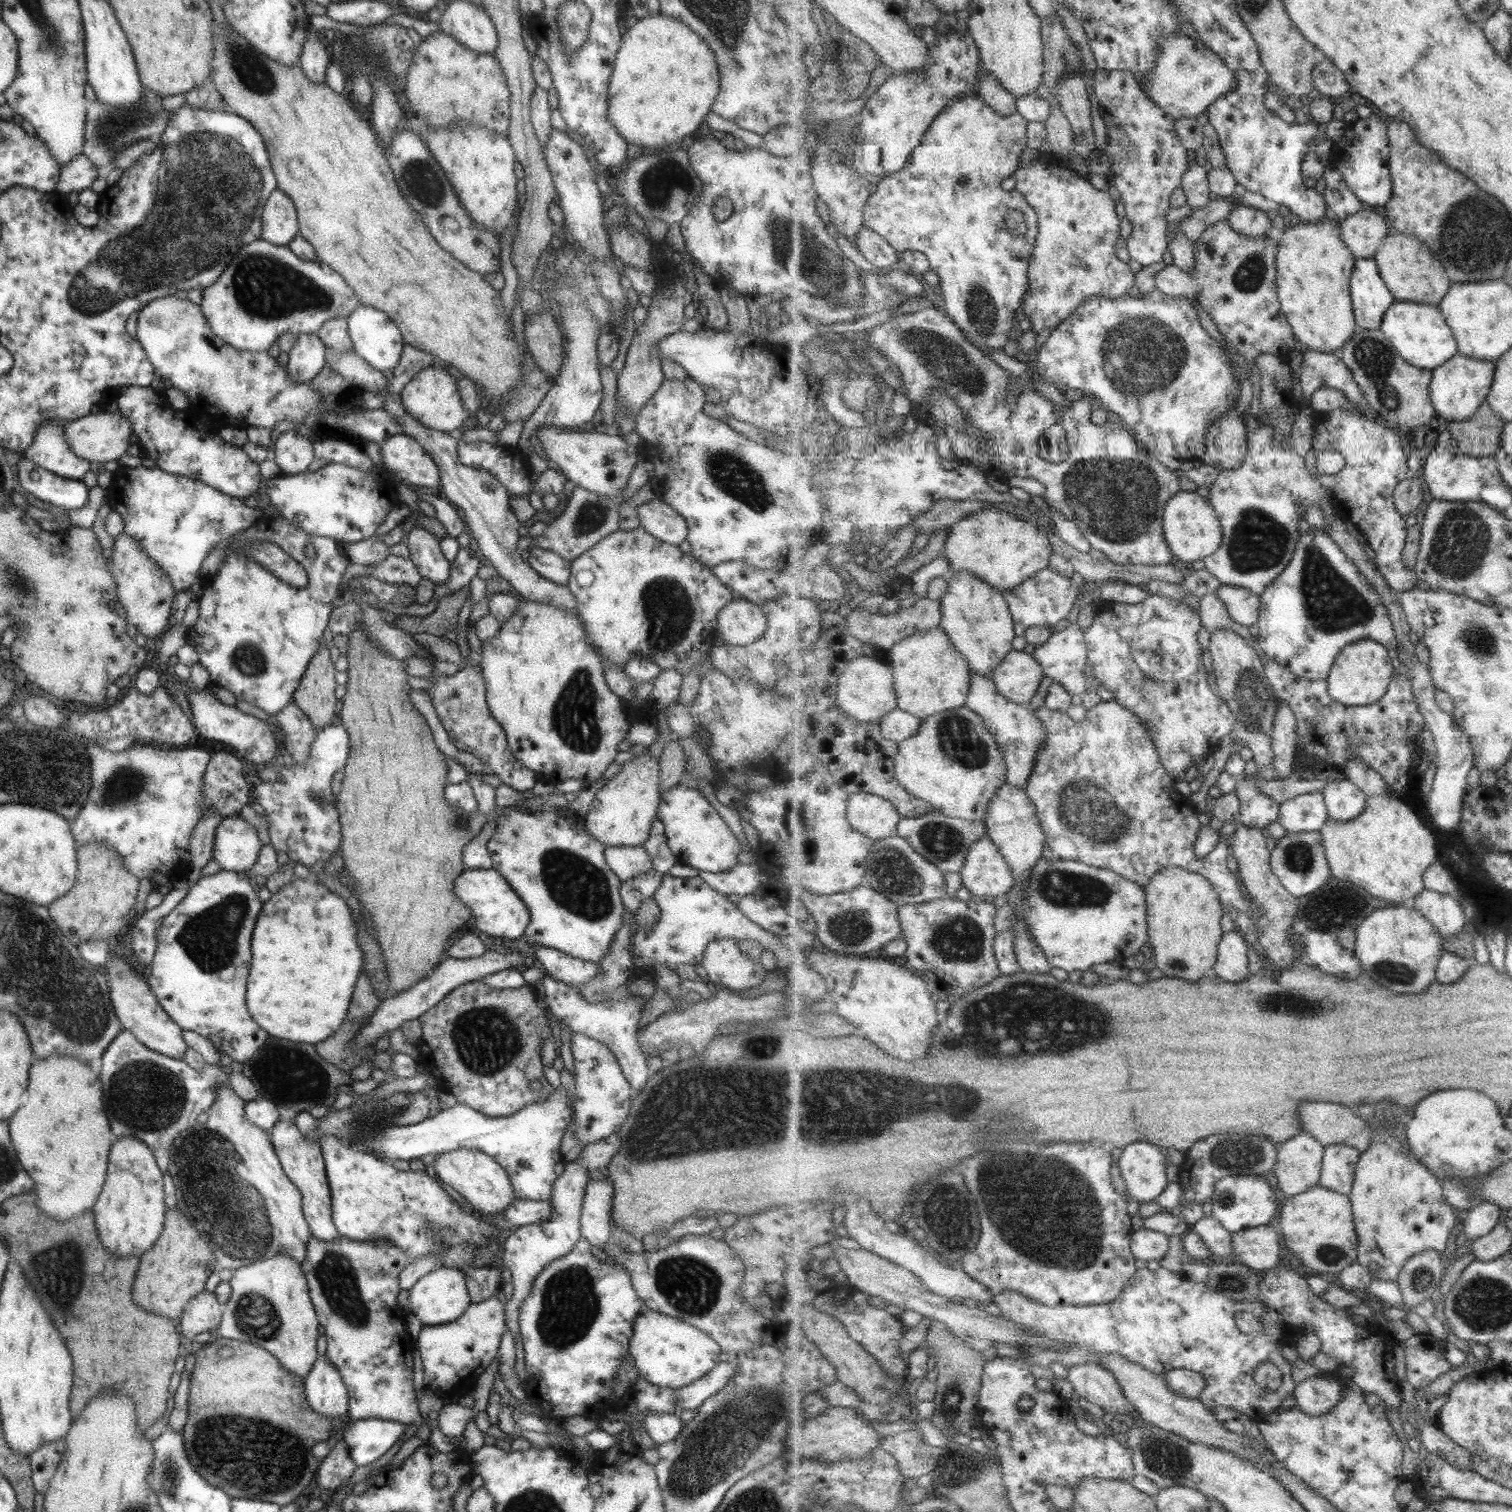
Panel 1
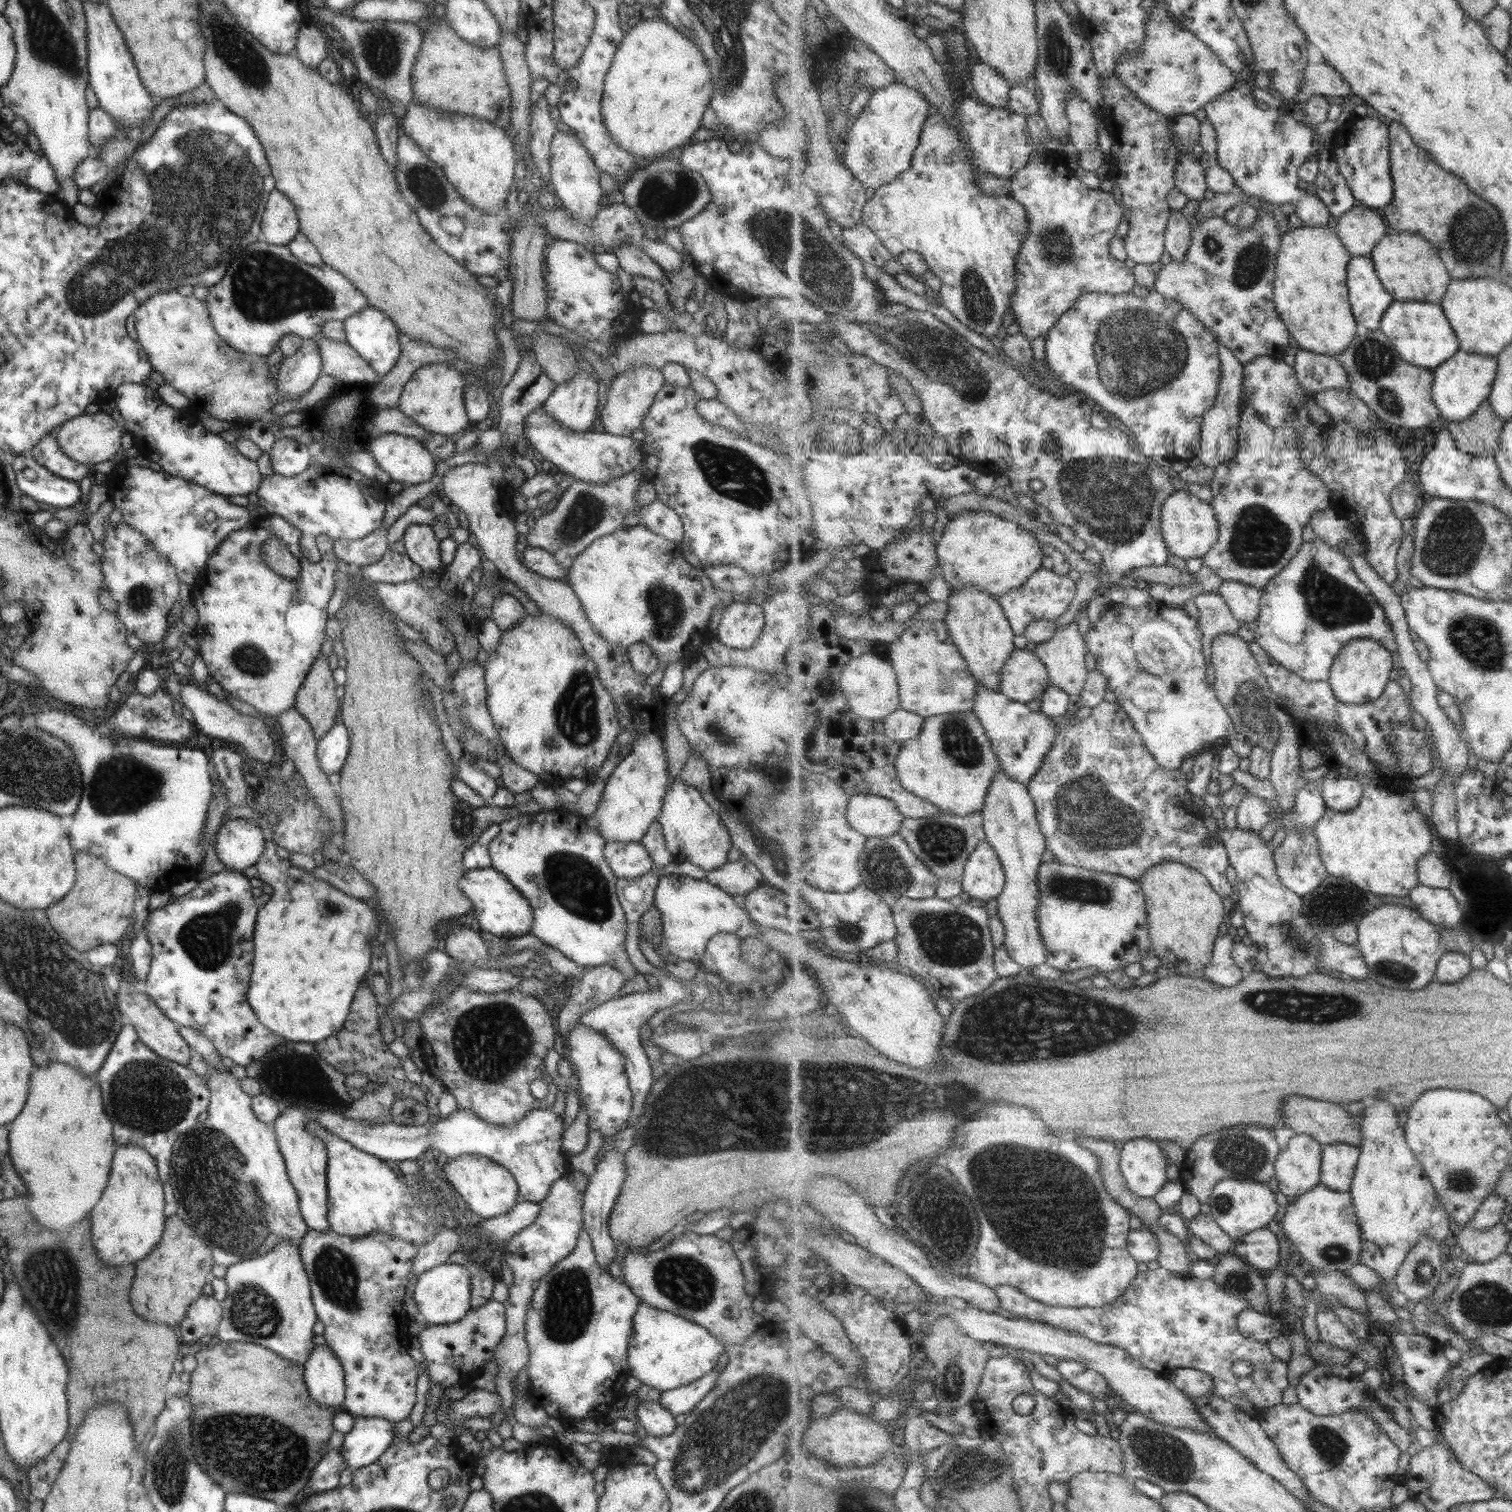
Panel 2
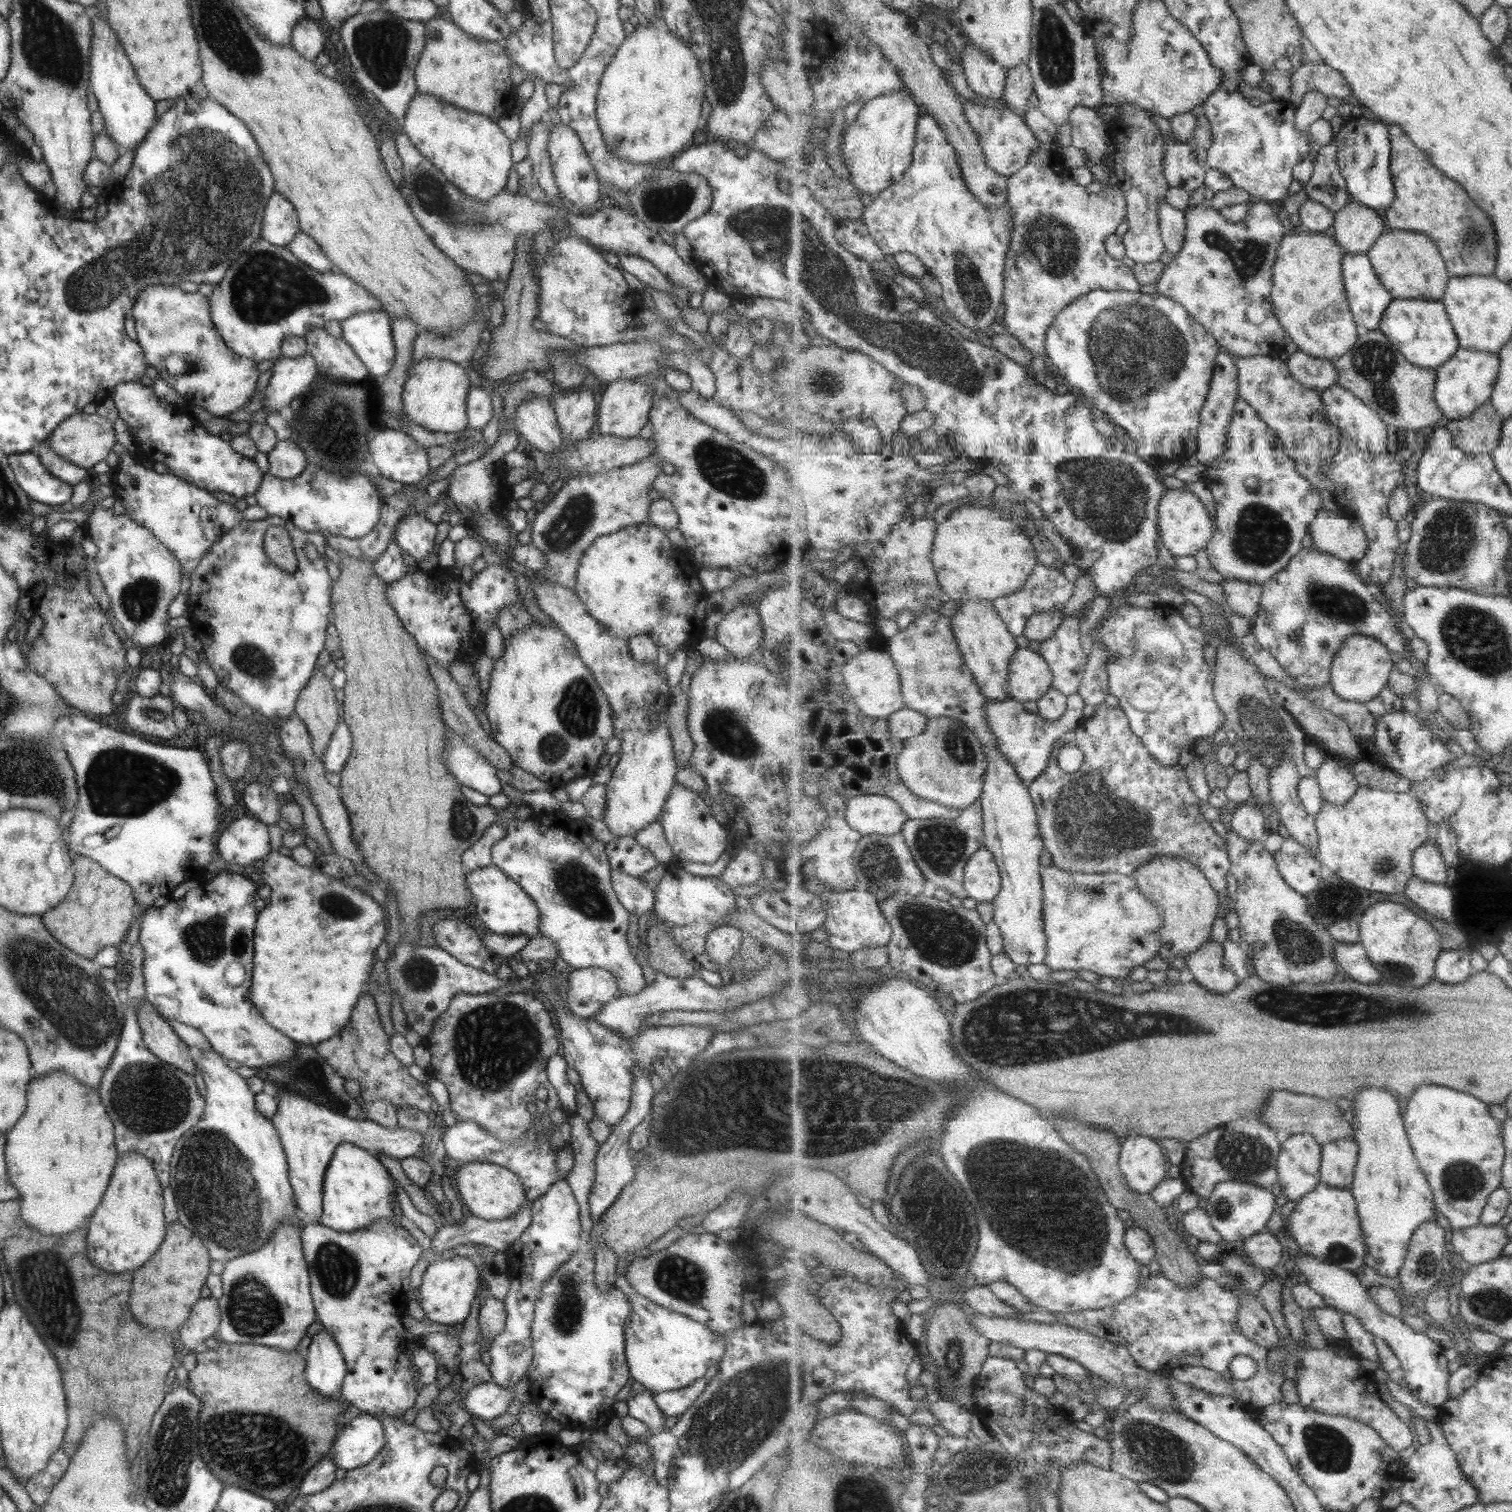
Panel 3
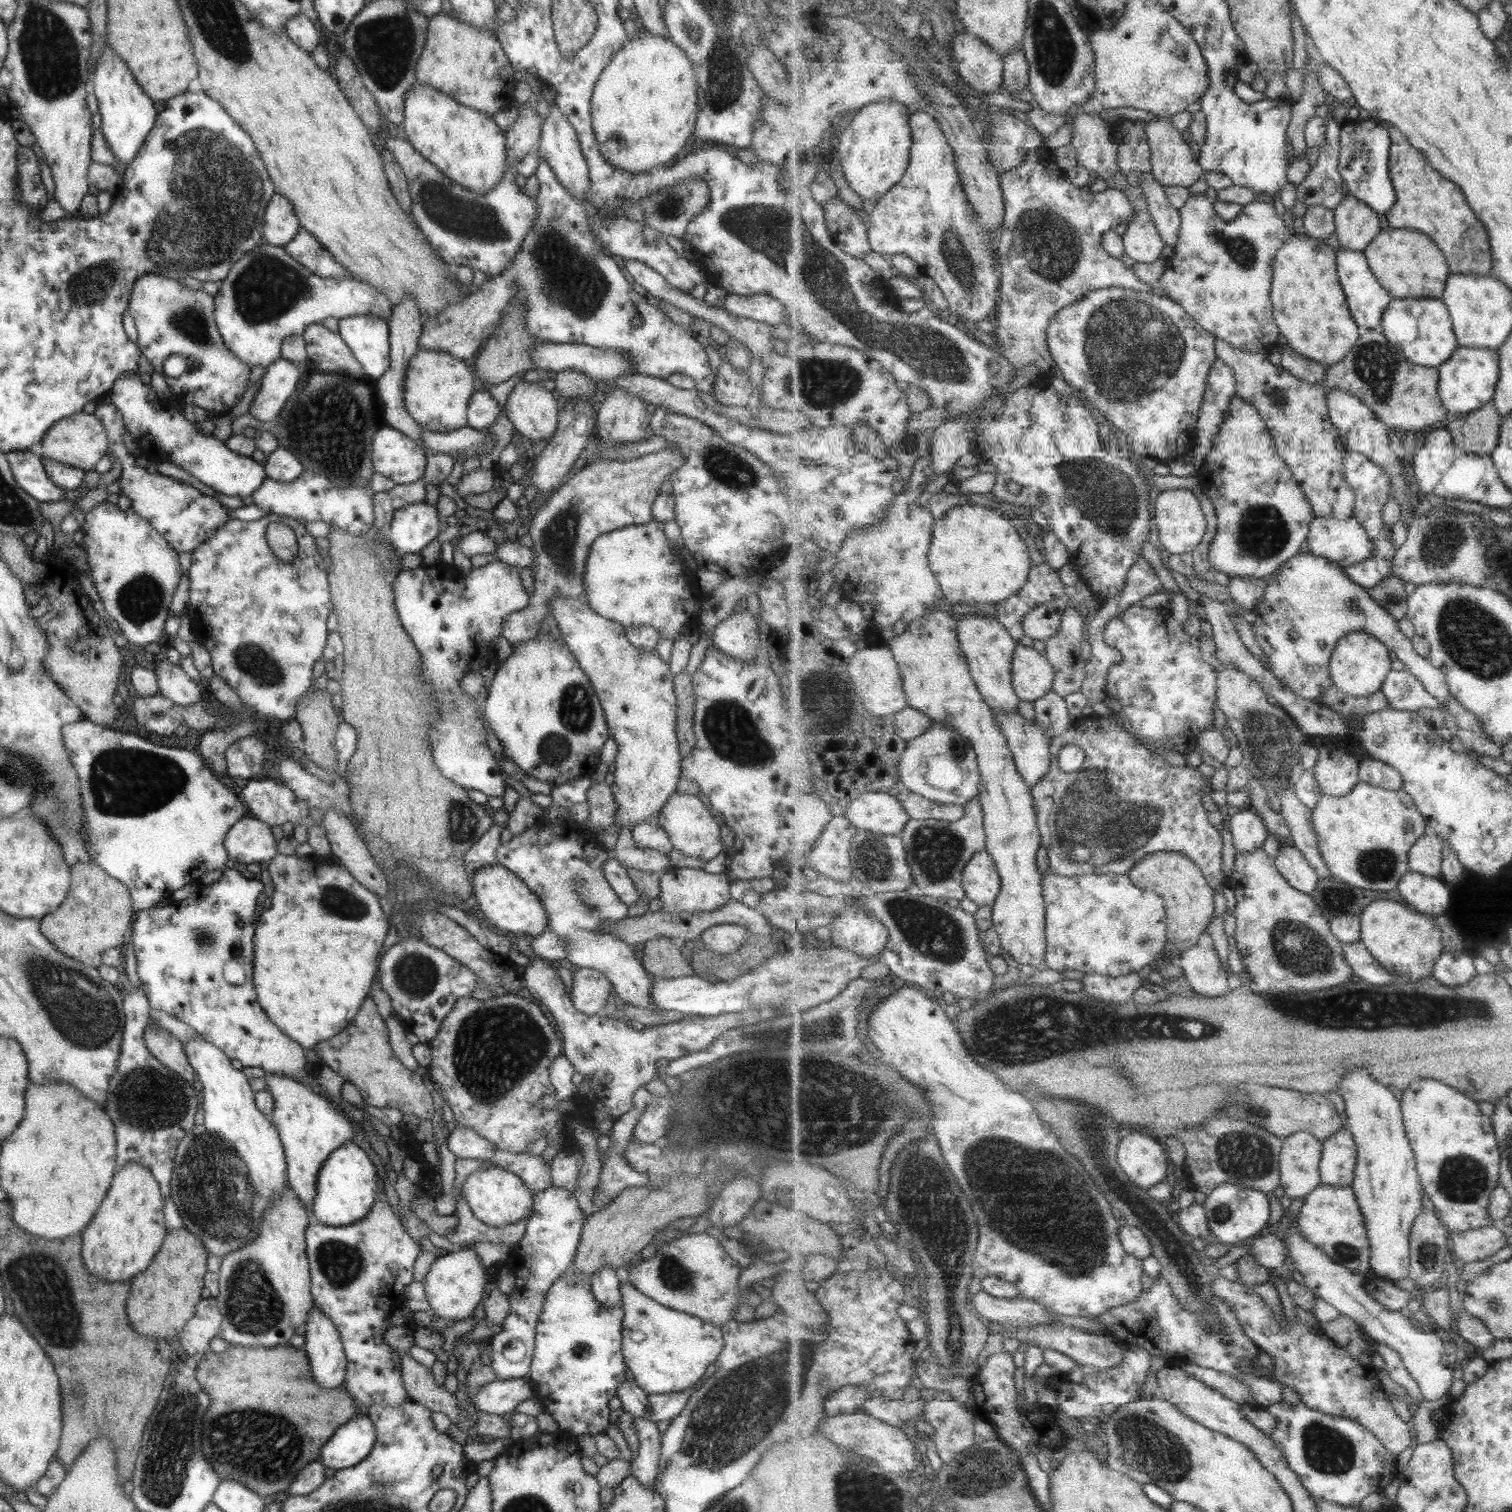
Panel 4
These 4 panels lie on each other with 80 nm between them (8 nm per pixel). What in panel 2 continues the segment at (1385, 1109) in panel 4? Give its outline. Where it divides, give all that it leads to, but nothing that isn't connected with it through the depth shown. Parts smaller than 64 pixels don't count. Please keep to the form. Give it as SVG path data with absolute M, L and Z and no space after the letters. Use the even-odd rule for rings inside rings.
M1377 1098L1361 1120L1360 1160L1350 1190L1363 1234L1361 1263L1370 1266L1384 1280L1395 1280L1410 1250L1423 1237L1433 1237L1443 1244L1451 1234L1451 1217L1409 1146L1406 1132L1399 1126L1395 1106L1389 1100Z

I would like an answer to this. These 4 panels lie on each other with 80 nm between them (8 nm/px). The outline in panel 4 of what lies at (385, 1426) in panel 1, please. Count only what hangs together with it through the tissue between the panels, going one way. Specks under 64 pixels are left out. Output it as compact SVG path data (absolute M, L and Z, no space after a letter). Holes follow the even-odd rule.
M363 1414L338 1426L319 1450L318 1462L333 1470L349 1468L361 1462L373 1448L374 1430Z

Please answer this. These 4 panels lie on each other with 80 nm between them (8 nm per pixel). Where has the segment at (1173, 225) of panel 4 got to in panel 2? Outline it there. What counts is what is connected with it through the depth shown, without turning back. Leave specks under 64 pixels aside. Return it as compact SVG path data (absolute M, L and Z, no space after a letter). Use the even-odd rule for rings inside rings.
M1177 209L1172 210L1165 233L1165 242L1167 253L1173 260L1183 262L1187 258L1188 250L1192 247L1192 227L1188 216Z

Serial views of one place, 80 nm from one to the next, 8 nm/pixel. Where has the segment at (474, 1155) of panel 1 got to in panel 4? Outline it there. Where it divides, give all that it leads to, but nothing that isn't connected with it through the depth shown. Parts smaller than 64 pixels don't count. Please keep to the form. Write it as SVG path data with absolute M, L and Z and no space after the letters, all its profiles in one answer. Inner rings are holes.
M481 1167L467 1175L459 1194L465 1197L472 1215L487 1226L501 1228L526 1220L532 1207L529 1187L515 1174L497 1167Z

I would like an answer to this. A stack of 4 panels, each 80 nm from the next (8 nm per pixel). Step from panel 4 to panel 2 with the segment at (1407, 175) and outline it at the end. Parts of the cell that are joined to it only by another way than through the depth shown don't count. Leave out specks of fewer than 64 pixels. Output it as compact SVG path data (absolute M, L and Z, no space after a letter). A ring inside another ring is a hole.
M1393 121L1388 127L1392 142L1390 157L1395 196L1383 209L1384 218L1393 230L1429 238L1429 242L1441 250L1441 258L1449 266L1449 274L1453 274L1453 278L1499 278L1507 242L1499 210L1473 194L1463 180L1435 164L1431 153L1417 146L1404 124Z

